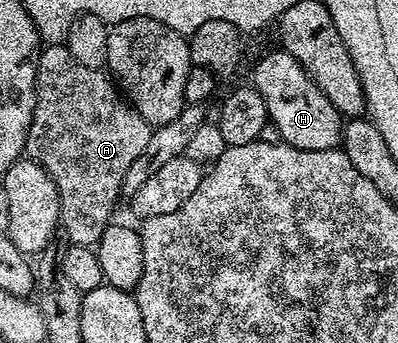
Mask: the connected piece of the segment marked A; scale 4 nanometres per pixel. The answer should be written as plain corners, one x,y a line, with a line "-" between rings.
49,44
43,48
43,51
37,61
37,101
33,111
32,125
29,126
29,133
26,135
26,150
27,158
38,163
52,177
54,184
57,185
57,193
60,197
61,217
59,219
65,238
72,244
80,244
85,247
95,246
103,231
112,221
112,211
116,205
117,199
121,198
124,176
128,172
128,168
136,161
145,151
146,145
152,135
152,128
149,123
140,117
139,113
117,87
117,84
111,79
111,76
104,72
101,68
81,65
80,61
73,57
68,51
65,44

